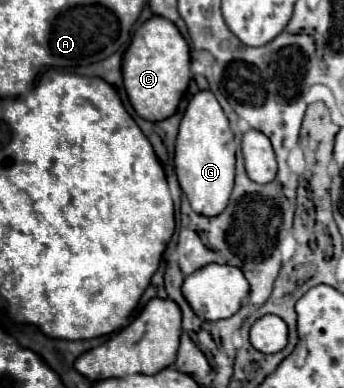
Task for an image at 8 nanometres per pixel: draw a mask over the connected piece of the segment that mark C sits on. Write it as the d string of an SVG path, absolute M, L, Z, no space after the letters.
M153 16L141 24L123 56L123 80L135 112L145 120L165 120L175 114L191 80L191 56L185 38L167 18Z

